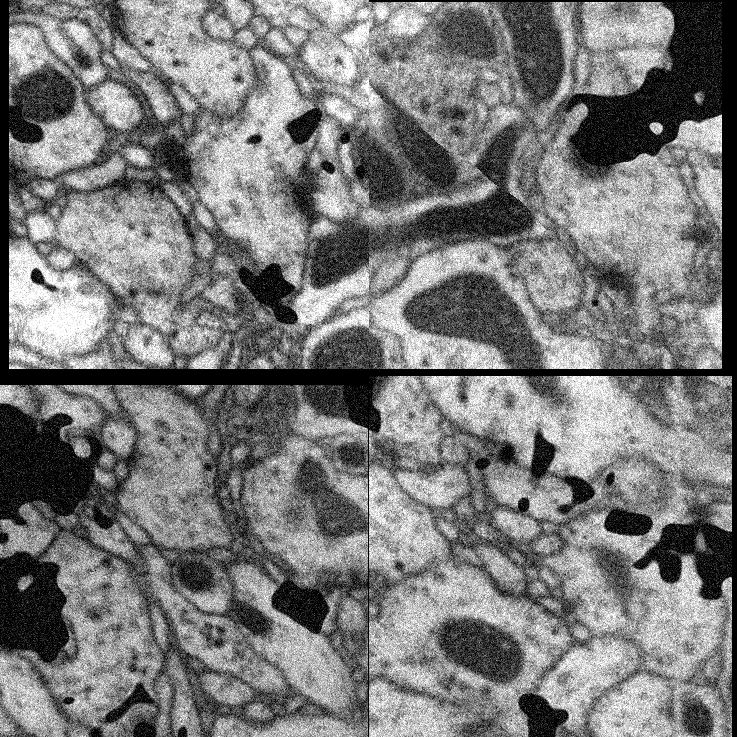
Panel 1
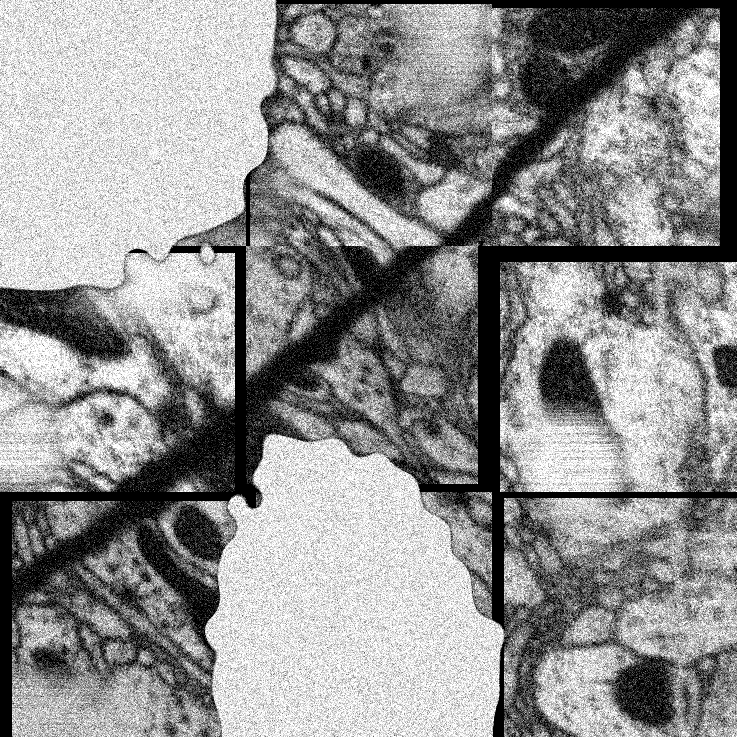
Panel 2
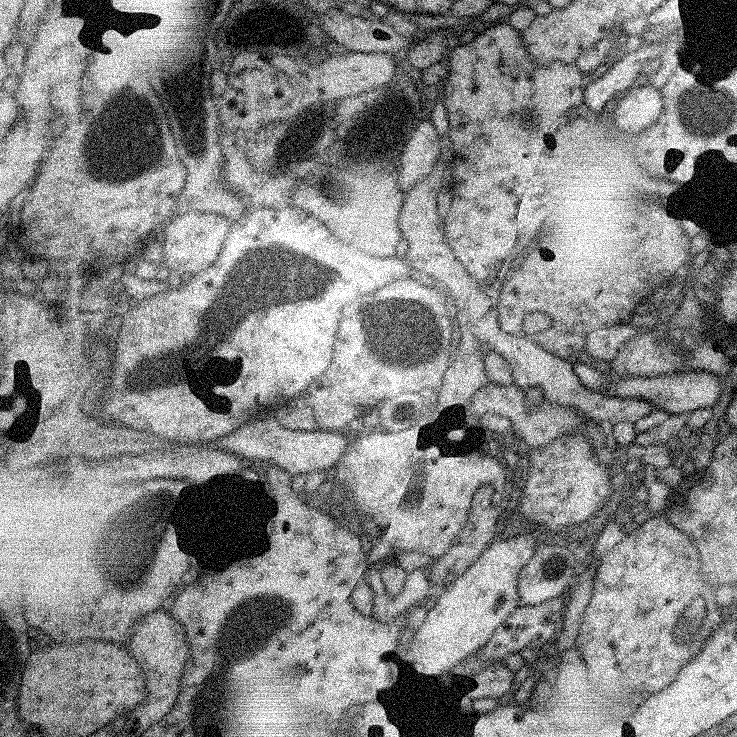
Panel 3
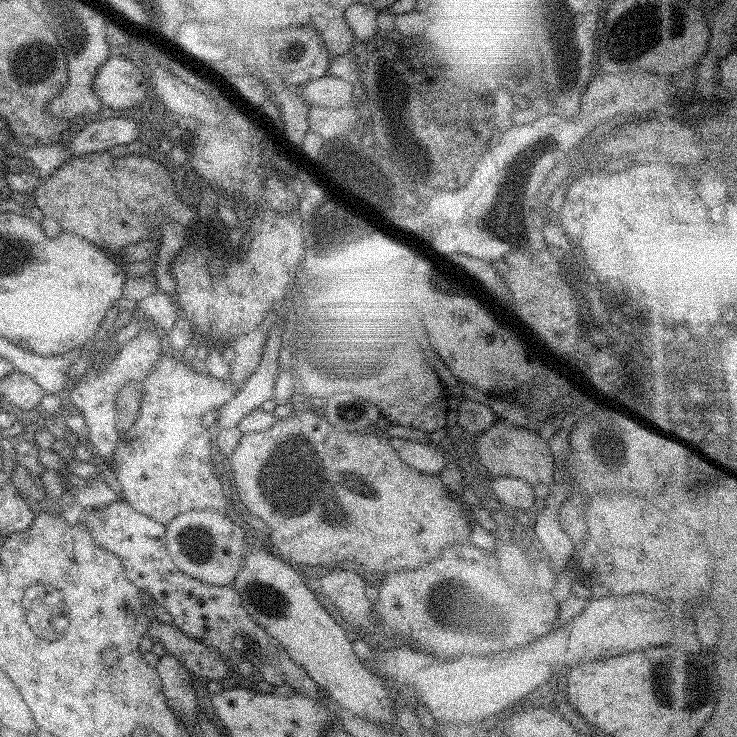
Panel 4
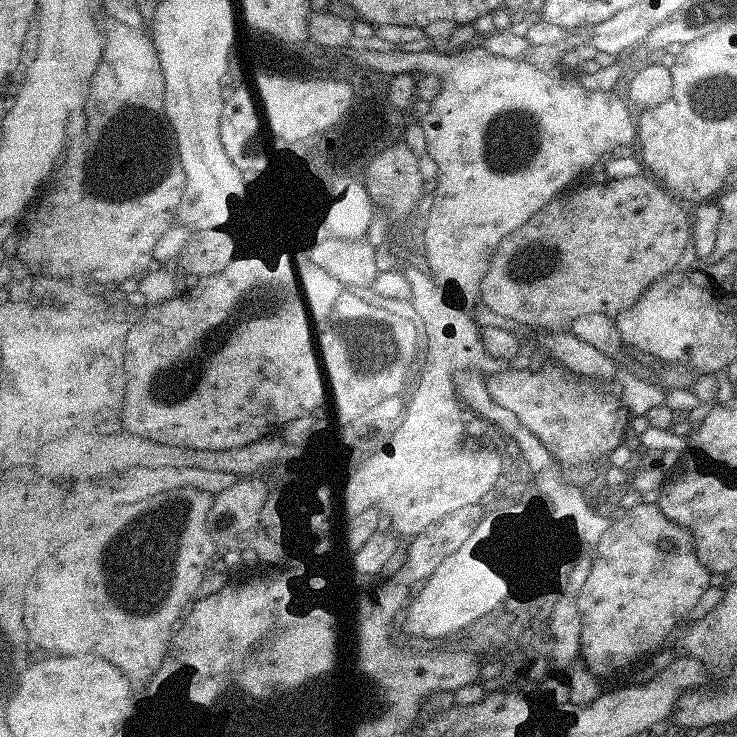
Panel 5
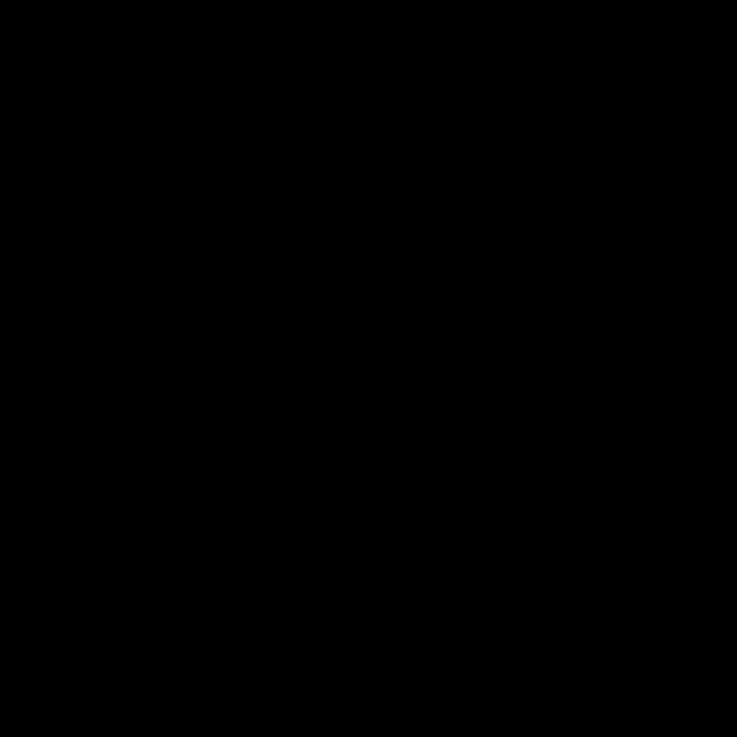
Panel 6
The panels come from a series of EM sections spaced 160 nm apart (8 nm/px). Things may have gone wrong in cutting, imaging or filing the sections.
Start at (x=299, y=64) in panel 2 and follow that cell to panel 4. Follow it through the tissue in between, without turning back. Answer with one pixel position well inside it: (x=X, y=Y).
(x=324, y=92)

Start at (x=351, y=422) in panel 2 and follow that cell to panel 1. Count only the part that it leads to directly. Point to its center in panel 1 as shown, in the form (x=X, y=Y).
(x=438, y=491)

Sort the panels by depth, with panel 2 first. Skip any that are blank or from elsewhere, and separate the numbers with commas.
2, 4, 1, 3, 5

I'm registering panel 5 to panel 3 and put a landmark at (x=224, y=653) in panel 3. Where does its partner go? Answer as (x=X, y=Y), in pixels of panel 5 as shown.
(x=240, y=668)

